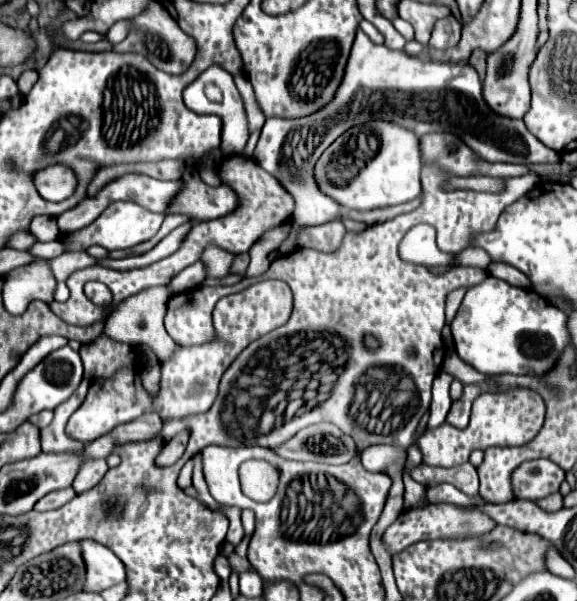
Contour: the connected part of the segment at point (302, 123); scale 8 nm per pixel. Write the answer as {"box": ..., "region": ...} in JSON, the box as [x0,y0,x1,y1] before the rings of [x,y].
{"box":[254,29,560,225],"region":[[[358,29],[336,101],[332,101],[328,109],[320,109],[316,117],[300,117],[300,121],[280,121],[272,117],[266,119],[262,127],[256,145],[260,153],[254,153],[254,161],[276,177],[294,197],[296,205],[292,221],[304,221],[304,225],[324,225],[338,219],[344,221],[340,203],[320,191],[314,177],[314,165],[348,127],[362,125],[372,119],[396,121],[398,125],[416,131],[416,135],[452,131],[476,155],[492,163],[560,163],[560,153],[542,145],[526,129],[522,119],[508,119],[488,107],[482,95],[482,79],[472,65],[442,63],[428,57],[412,57],[404,51],[392,51],[384,45],[374,45],[368,35]]]}

